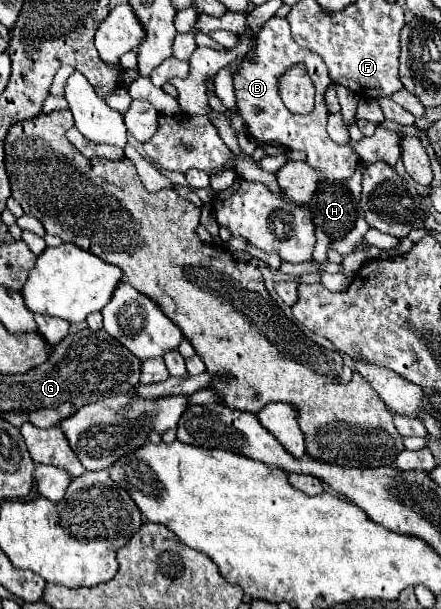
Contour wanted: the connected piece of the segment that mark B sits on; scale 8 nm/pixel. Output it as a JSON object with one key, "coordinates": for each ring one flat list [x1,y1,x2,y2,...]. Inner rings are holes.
{"coordinates":[[272,17,270,21,264,23,264,27,260,29,258,37,258,49,256,49,256,59,254,63,250,61,242,61,240,73,234,75,234,89,236,89,236,99,238,99,238,111,246,123,248,133,262,143,278,143,284,145,286,149,294,149,294,151,302,151,306,153,308,163,318,169,326,179,330,181,344,181,348,177,352,177,356,165,358,165,358,155,354,153,354,149,350,145,338,145,334,143,328,133,326,133,326,119,328,119,328,109,324,105,324,93,328,89,328,85,332,83,328,77,328,69,322,61,322,57,312,55,308,51,304,51,302,47,298,47,292,41,292,33,290,33,290,25,284,17],[302,63,314,83,316,89,316,103,314,109,306,115,298,115,288,111,288,107,284,107,280,93,278,93,278,81,280,77,294,65]]}

